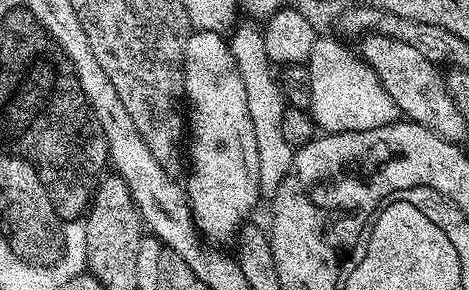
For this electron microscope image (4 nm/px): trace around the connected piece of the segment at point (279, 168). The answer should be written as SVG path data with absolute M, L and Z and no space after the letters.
M248 20L245 26L237 25L231 31L230 45L234 64L238 64L238 72L242 76L242 84L246 84L246 104L250 108L250 120L254 120L254 140L258 140L260 192L265 199L270 200L278 192L278 184L282 184L286 172L290 172L294 153L294 147L282 138L282 118L286 103L280 93L280 83L274 73L273 63L264 50L261 27L252 20Z

